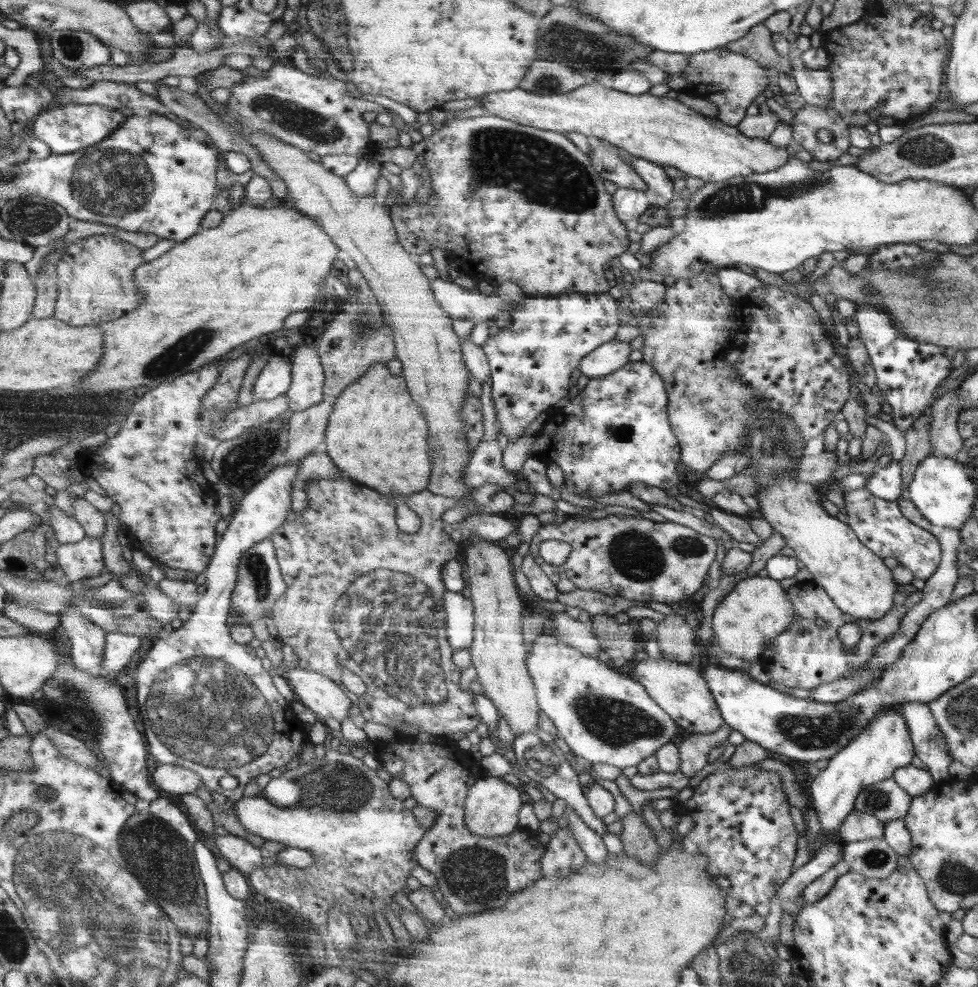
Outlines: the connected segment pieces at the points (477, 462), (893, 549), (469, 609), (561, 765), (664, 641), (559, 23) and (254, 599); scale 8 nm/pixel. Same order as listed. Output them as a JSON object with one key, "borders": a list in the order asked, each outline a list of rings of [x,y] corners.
{"borders":[[[[486,416],[486,444],[476,448],[470,462],[462,469],[461,482],[468,489],[476,489],[484,484],[496,484],[502,491],[513,489],[520,482],[520,477],[506,472],[502,466],[502,442],[496,440],[498,435],[495,416]]],[[[864,487],[856,490],[842,489],[844,510],[848,514],[848,526],[856,533],[858,540],[880,558],[896,558],[898,564],[914,573],[914,578],[926,580],[934,574],[941,561],[942,548],[937,533],[916,526],[901,512],[896,501],[888,501],[868,493]]],[[[446,591],[446,636],[453,650],[468,649],[474,636],[473,601],[460,592]]],[[[527,733],[526,735],[519,735],[513,742],[514,753],[516,754],[517,766],[521,772],[531,779],[532,783],[540,782],[556,796],[565,800],[566,806],[574,809],[576,813],[582,817],[582,821],[592,828],[603,839],[604,846],[610,855],[624,855],[624,846],[619,840],[618,835],[607,832],[606,825],[602,818],[594,816],[592,808],[590,808],[583,788],[580,787],[578,776],[565,759],[565,754],[559,752],[557,746],[554,744],[542,741],[536,733]]],[[[682,613],[666,615],[657,624],[654,639],[657,640],[662,658],[686,663],[692,660],[694,648],[694,630],[686,624]]],[[[556,5],[539,20],[538,60],[559,62],[583,74],[599,77],[606,73],[616,74],[622,70],[631,70],[632,62],[646,58],[654,49],[650,45],[636,41],[632,34],[620,35],[596,17],[584,15],[573,8]]],[[[266,537],[262,542],[250,547],[240,559],[240,577],[234,591],[233,605],[247,624],[262,620],[271,625],[267,617],[272,613],[274,604],[285,594],[287,587],[277,562],[276,546],[271,538]]]]}

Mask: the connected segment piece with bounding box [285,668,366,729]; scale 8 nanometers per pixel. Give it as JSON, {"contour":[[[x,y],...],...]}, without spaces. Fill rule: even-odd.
{"contour":[[[294,668],[288,670],[285,678],[294,689],[296,700],[320,719],[352,720],[357,728],[363,728],[366,720],[350,716],[353,703],[330,677],[304,668]]]}

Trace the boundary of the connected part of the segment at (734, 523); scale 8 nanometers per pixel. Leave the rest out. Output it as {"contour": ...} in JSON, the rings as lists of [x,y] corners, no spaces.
{"contour":[[[711,504],[709,513],[710,518],[712,518],[718,526],[722,527],[722,529],[726,529],[730,538],[734,538],[738,542],[753,543],[755,545],[761,545],[764,542],[764,540],[752,530],[750,517],[728,513],[722,509],[714,508]]]}

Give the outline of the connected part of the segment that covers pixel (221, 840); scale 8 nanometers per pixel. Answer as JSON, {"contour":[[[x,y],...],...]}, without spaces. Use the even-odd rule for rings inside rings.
{"contour":[[[230,833],[228,836],[218,836],[216,843],[224,858],[243,873],[254,872],[263,865],[260,849],[241,837]]]}

